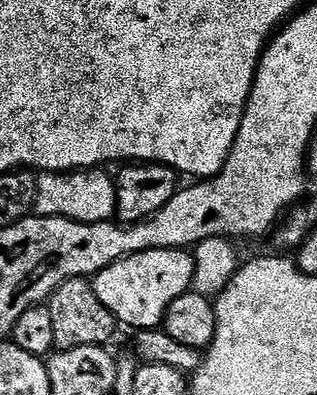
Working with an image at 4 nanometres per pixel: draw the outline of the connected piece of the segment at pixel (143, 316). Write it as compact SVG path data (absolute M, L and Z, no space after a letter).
M155 249L110 263L110 267L96 274L93 285L102 307L114 314L121 326L129 325L132 331L139 331L161 328L174 299L189 292L195 280L196 258L189 250Z

